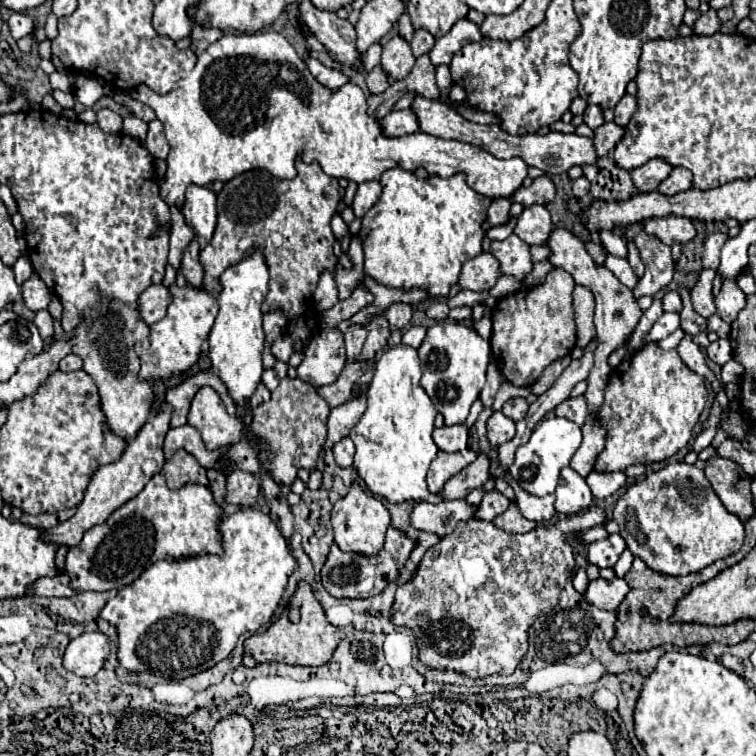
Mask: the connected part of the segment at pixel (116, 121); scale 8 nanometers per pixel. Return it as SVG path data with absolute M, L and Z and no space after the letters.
M99 110L97 112L97 124L107 134L119 134L122 129L123 119L113 110Z

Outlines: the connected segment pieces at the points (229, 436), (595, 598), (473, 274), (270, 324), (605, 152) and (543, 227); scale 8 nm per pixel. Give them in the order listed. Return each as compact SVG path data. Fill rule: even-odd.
M203 386L195 394L187 424L201 432L203 442L209 450L237 444L243 436L241 420L227 414L221 396L211 386Z
M597 578L597 580L589 582L587 590L583 592L583 598L597 608L615 612L619 608L619 604L623 602L627 592L629 592L627 582L621 580L621 578L615 578L615 580L609 580L609 582L603 580L603 578Z
M487 252L479 254L475 260L467 260L459 272L459 286L471 292L491 290L499 280L499 262Z
M269 312L263 316L263 332L265 332L265 340L273 342L283 328L287 326L287 318L281 312Z
M605 122L603 126L595 128L593 130L595 136L593 136L593 144L595 144L595 154L599 158L603 156L609 156L615 148L615 144L623 138L625 134L625 128L619 128L615 122Z
M535 204L535 206L523 210L523 214L517 218L513 232L527 244L539 246L549 238L551 230L553 230L553 224L551 224L551 216L549 216L547 208Z

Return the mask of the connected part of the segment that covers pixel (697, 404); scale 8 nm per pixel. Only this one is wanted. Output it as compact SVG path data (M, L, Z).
M657 342L637 350L609 374L605 386L605 406L611 406L613 416L603 418L599 406L597 420L603 420L607 438L593 470L617 472L633 464L653 464L671 458L691 440L693 426L697 424L705 402L707 388L703 376L689 370L675 350L663 350Z

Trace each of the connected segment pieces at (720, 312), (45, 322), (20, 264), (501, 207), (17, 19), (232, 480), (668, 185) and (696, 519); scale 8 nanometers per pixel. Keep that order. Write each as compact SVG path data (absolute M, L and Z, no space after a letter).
M725 280L719 294L715 296L715 306L717 306L717 316L721 316L727 324L731 324L737 314L745 308L747 304L747 294L737 286L737 280Z
M39 310L37 314L35 314L35 326L39 328L39 334L43 336L43 340L47 342L47 340L51 340L51 336L53 336L53 318L51 318L51 314L49 314L49 310Z
M21 256L21 258L17 260L17 264L13 266L13 272L15 272L15 282L17 282L17 284L23 284L25 278L29 278L29 276L33 274L33 268L31 268L27 256Z
M505 198L495 200L495 202L489 206L489 216L487 216L485 224L483 224L483 230L489 230L491 226L499 226L499 224L509 222L509 208L511 208L511 206L507 206L507 200L505 200Z
M13 12L13 14L11 14L9 26L11 26L11 32L13 32L13 38L15 38L15 40L19 40L21 36L27 36L27 34L33 32L31 18L25 16L25 14L19 14L19 12Z
M235 470L227 476L227 496L225 502L239 506L253 506L261 492L261 482L249 472Z
M673 168L671 174L659 184L657 190L663 192L665 196L673 196L673 194L679 194L683 190L689 190L691 182L693 182L693 176L687 168Z
M669 462L663 470L647 474L641 482L629 486L617 500L613 520L621 526L619 534L631 554L665 576L699 572L715 560L739 552L745 540L743 522L735 520L735 516L719 504L703 470L685 462Z

